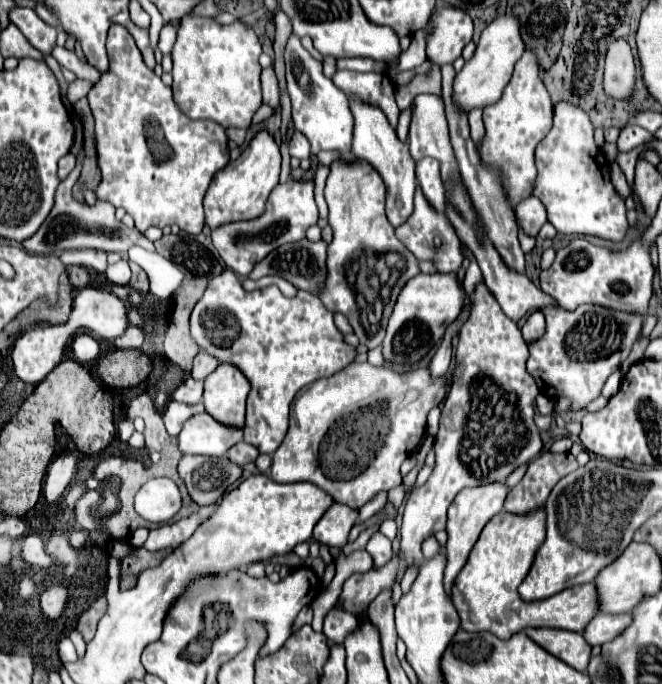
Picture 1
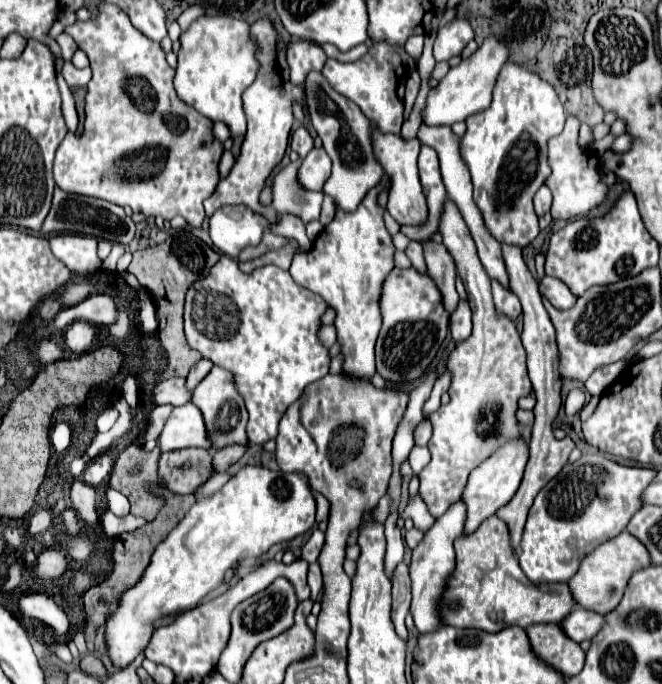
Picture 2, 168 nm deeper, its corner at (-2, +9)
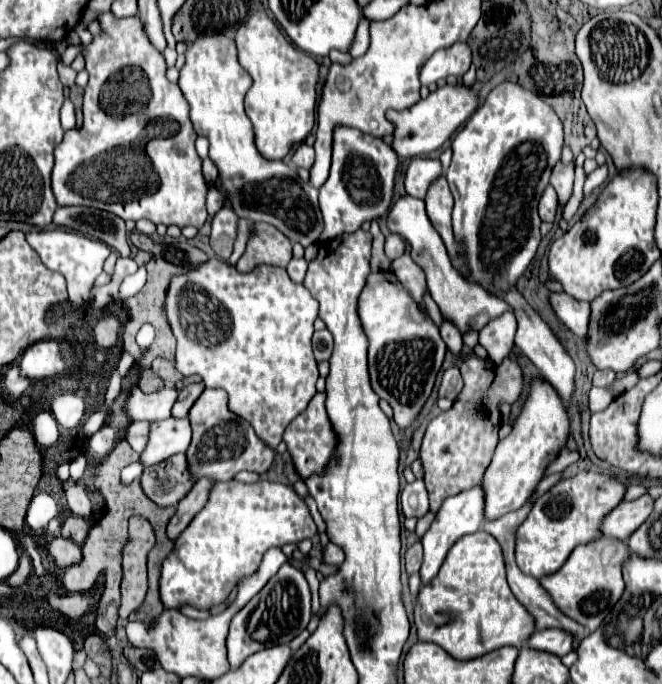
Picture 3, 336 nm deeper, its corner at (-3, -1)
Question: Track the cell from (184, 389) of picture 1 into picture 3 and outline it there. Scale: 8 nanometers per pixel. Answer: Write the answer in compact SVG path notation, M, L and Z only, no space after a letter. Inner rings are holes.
M131 388L129 398L125 402L125 412L131 422L165 420L171 416L175 400L177 400L175 388L163 388L151 394L141 392L139 388Z

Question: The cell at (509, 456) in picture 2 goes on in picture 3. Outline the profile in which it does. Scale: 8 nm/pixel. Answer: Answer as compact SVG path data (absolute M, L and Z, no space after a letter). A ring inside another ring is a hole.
M533 378L529 394L519 410L519 416L513 420L513 430L507 438L497 444L493 462L489 464L483 476L485 488L485 518L495 520L507 512L521 508L541 478L545 476L547 466L557 458L559 450L565 448L569 440L569 416L563 400L557 390L543 378Z

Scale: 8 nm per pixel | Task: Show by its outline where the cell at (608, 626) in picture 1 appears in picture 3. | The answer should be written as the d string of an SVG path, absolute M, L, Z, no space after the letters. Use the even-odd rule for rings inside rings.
M537 630L529 636L525 646L555 654L561 658L567 652L571 652L571 644L573 644L573 638L565 630Z

